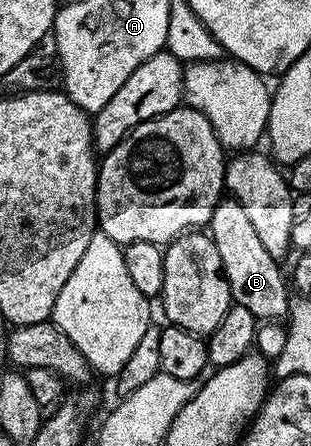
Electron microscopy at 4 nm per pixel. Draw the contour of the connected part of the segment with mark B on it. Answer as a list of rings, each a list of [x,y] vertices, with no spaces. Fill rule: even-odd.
[[[223,198],[212,210],[208,234],[214,239],[216,250],[220,250],[222,271],[229,282],[231,301],[245,306],[259,320],[275,321],[285,319],[290,310],[290,288],[281,272],[279,261],[274,260],[256,234],[247,211],[233,198]]]

